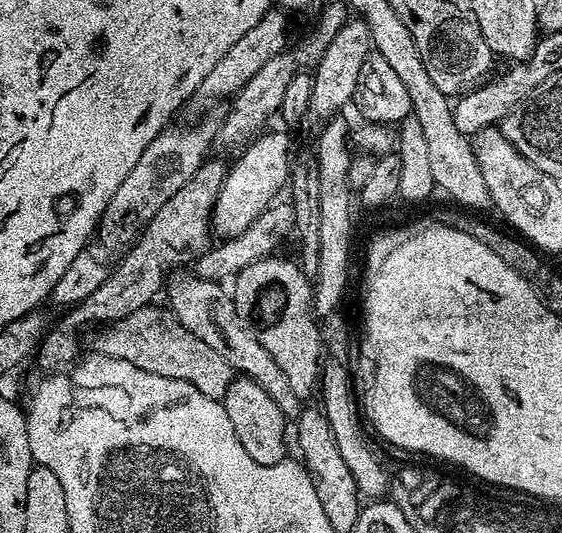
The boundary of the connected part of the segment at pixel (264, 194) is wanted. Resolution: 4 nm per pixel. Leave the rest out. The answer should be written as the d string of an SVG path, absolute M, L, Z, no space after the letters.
M265 132L254 137L240 151L241 159L234 166L228 167L223 188L219 188L219 196L213 205L211 230L216 237L218 234L218 239L226 240L239 236L263 211L268 209L278 197L276 194L286 189L291 165L289 138L285 134L269 133Z

